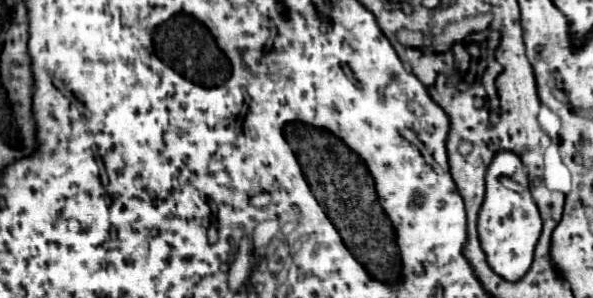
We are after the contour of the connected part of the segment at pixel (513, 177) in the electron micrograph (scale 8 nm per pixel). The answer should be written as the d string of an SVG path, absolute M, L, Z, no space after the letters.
M513 152L495 154L487 178L485 200L477 220L479 242L485 252L487 264L505 280L521 280L533 262L533 250L541 234L541 216L529 192L529 180L523 162Z

